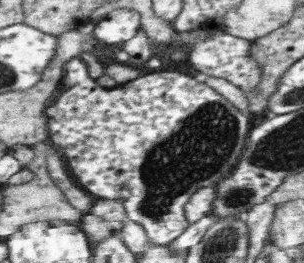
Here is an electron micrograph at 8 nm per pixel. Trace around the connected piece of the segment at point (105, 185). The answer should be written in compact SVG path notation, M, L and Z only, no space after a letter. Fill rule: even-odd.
M77 57L65 63L63 77L67 89L63 89L53 107L47 109L47 127L49 143L65 155L67 171L75 185L103 201L121 201L127 219L139 223L151 243L173 243L189 227L185 217L185 205L189 199L201 189L215 189L215 185L227 179L237 167L251 123L237 107L233 107L233 103L209 85L197 83L189 73L149 73L125 85L103 89L89 79L85 63ZM151 235L167 235L167 239L151 239Z

